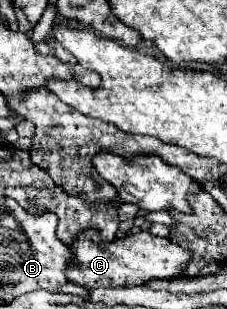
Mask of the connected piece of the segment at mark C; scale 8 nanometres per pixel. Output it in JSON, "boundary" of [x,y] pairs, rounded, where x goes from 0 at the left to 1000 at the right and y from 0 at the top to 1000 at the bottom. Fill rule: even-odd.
{"boundary":[[[392,741],[348,754],[348,773],[304,806],[330,825],[330,858],[295,871],[295,896],[313,916],[374,935],[586,929],[639,922],[656,909],[815,903],[815,871],[841,851],[841,812],[797,806],[744,773],[683,767],[656,748],[621,748],[604,761],[559,761],[551,773],[507,773],[498,786],[471,786],[436,767],[436,754]]]}

